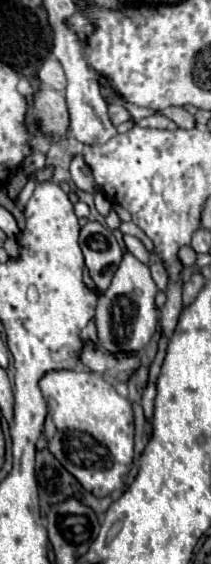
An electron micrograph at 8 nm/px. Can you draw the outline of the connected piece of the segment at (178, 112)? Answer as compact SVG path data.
M167 107L167 109L159 111L159 113L173 119L177 123L177 127L181 127L181 129L191 129L195 125L195 117L191 113L187 113L183 107Z

